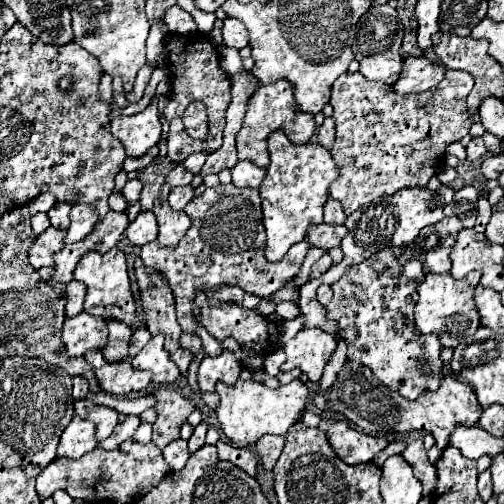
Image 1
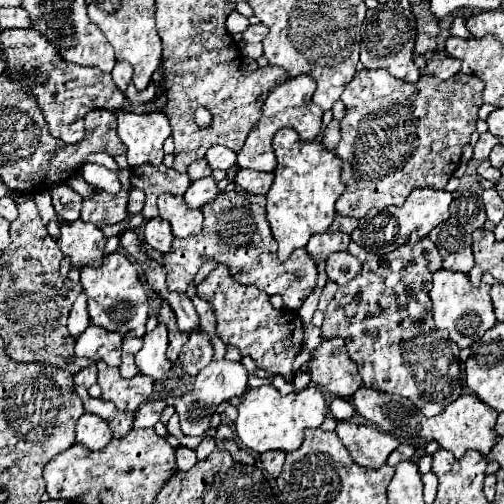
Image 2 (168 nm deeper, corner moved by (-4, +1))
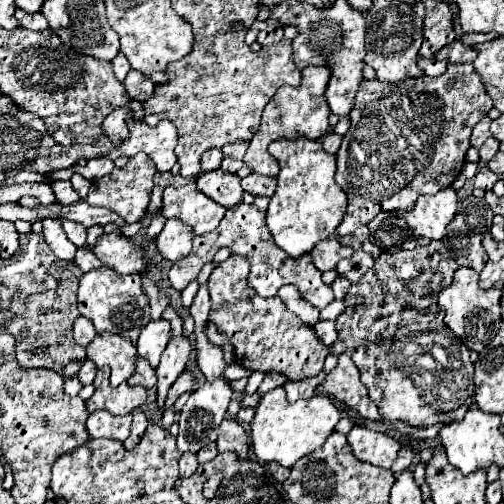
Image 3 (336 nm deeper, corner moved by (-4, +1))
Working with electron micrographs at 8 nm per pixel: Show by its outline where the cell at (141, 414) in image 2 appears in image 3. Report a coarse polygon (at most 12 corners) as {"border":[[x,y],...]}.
{"border":[[183,372],[169,388],[163,412],[173,406],[177,396],[193,388],[193,374]]}

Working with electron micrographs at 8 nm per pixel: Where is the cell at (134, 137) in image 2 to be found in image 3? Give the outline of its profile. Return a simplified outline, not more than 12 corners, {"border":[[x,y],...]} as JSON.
{"border":[[127,118],[129,138],[100,157],[145,152],[159,172],[177,162],[177,128]]}

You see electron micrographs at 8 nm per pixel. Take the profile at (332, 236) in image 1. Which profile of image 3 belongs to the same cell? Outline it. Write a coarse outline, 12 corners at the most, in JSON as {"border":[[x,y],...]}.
{"border":[[337,238],[319,242],[311,252],[317,270],[333,270],[341,258],[351,258],[353,248]]}

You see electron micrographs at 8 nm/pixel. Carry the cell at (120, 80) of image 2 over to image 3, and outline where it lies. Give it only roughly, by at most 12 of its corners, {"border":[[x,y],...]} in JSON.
{"border":[[123,54],[113,60],[113,72],[123,82],[131,66]]}

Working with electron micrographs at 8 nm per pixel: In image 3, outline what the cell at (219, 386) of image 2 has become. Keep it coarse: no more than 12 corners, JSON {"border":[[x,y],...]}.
{"border":[[205,380],[179,412],[179,452],[217,440],[231,384]]}

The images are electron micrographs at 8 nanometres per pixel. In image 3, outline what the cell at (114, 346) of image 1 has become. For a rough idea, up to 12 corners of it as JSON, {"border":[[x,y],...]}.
{"border":[[135,358],[129,386],[153,388],[155,370],[143,358]]}

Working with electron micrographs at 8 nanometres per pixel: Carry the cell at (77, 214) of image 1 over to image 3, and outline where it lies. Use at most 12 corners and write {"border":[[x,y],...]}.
{"border":[[145,154],[95,180],[87,202],[143,218],[155,166]]}

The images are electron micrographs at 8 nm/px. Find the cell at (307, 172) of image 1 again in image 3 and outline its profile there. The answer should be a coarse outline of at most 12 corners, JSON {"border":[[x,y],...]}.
{"border":[[279,138],[267,226],[289,258],[335,234],[347,194],[335,156]]}

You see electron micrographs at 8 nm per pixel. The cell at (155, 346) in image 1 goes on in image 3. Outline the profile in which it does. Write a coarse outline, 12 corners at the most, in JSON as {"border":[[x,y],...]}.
{"border":[[149,322],[137,354],[155,368],[169,342],[169,322]]}

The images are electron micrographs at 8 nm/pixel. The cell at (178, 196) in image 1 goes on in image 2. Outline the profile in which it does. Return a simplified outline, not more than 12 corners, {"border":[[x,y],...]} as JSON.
{"border":[[213,176],[193,182],[183,198],[201,208],[221,190]]}

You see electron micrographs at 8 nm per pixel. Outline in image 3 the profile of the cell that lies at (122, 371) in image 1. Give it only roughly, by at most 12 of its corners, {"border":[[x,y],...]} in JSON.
{"border":[[109,366],[97,370],[89,412],[125,416],[147,400],[143,386],[109,384]]}

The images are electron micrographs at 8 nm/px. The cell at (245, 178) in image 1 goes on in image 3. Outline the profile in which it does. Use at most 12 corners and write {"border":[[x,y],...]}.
{"border":[[251,172],[241,188],[253,196],[273,196],[277,180]]}

